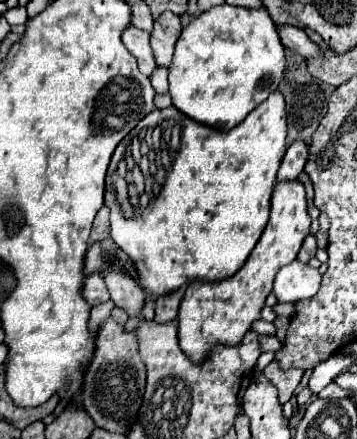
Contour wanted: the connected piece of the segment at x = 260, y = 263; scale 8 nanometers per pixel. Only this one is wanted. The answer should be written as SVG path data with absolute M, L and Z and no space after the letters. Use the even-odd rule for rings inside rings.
M296 141L288 147L282 165L278 169L278 181L274 193L272 193L272 203L270 203L270 221L256 243L254 251L250 253L248 261L244 267L232 275L226 281L220 283L190 283L182 305L178 313L178 341L180 349L192 363L202 363L214 345L226 345L234 347L238 345L244 335L250 331L252 323L260 319L260 311L264 309L264 301L272 291L272 281L274 275L280 271L280 267L292 263L310 233L310 215L306 211L306 193L304 185L294 181L308 159L308 147L302 141Z

